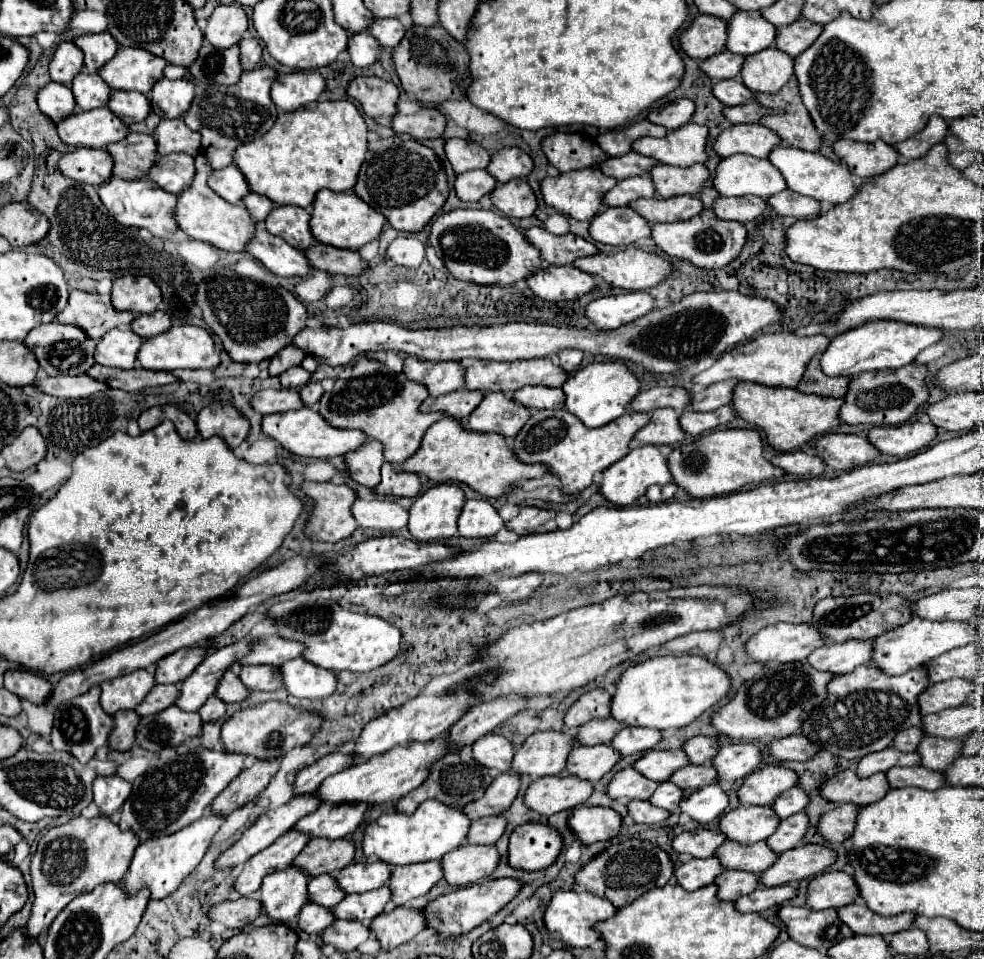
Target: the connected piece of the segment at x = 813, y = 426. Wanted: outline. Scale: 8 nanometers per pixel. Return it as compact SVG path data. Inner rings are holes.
M738 383L730 407L738 417L760 429L766 435L770 447L774 447L776 451L794 451L800 445L812 441L816 435L824 435L832 427L840 425L838 409L842 407L842 399L804 395L796 389L766 389L764 385Z

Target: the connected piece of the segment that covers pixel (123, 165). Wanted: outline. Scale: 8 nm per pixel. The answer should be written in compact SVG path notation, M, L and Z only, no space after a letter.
M130 133L130 137L106 149L114 157L114 175L120 179L148 179L148 171L158 157L156 139L144 133Z

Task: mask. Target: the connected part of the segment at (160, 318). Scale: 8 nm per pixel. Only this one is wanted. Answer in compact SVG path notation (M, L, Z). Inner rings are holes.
M156 311L156 313L150 313L150 315L138 315L132 321L130 329L136 335L148 339L148 337L154 337L154 335L168 331L170 329L170 317L164 311Z

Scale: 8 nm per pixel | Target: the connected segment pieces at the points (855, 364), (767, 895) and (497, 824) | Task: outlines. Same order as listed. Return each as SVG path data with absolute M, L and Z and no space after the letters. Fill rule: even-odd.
M872 321L872 325L862 325L858 329L852 329L850 333L842 333L838 337L834 337L830 341L830 345L826 347L826 351L820 357L820 367L826 375L842 375L842 377L854 377L858 373L864 371L880 371L880 369L898 369L904 367L908 363L914 361L914 357L930 347L932 343L938 343L942 339L942 331L940 329L926 329L926 327L918 327L918 325L906 325L900 321Z
M780 885L780 887L758 887L754 893L748 893L746 897L740 897L736 901L736 909L770 909L784 905L786 901L794 899L798 895L796 887L792 885Z
M504 815L476 819L476 821L472 821L468 843L474 843L474 845L494 845L504 835L506 825L508 825L508 821L506 821Z

